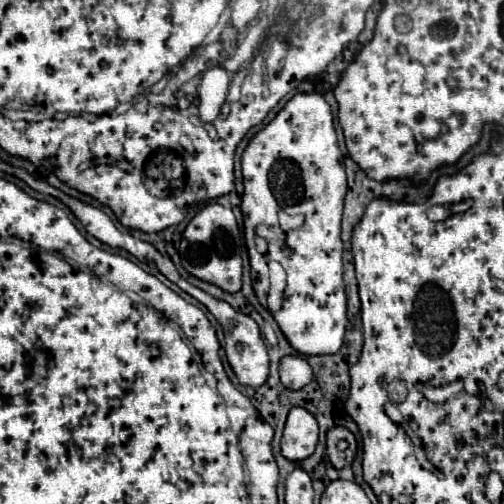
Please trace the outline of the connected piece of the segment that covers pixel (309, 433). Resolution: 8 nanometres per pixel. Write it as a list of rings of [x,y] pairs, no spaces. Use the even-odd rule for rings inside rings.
[[[292,407],[286,419],[280,451],[288,461],[302,461],[310,457],[318,443],[318,423],[304,407]]]

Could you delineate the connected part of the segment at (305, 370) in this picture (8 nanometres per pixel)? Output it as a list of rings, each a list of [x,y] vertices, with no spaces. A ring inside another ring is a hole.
[[[286,355],[280,359],[280,379],[284,387],[296,391],[312,381],[312,369],[304,357]]]

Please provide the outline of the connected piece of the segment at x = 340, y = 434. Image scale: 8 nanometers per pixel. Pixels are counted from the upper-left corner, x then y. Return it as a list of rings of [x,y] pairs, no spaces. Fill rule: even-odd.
[[[334,427],[328,431],[326,455],[336,469],[350,465],[356,455],[356,439],[346,427]]]

